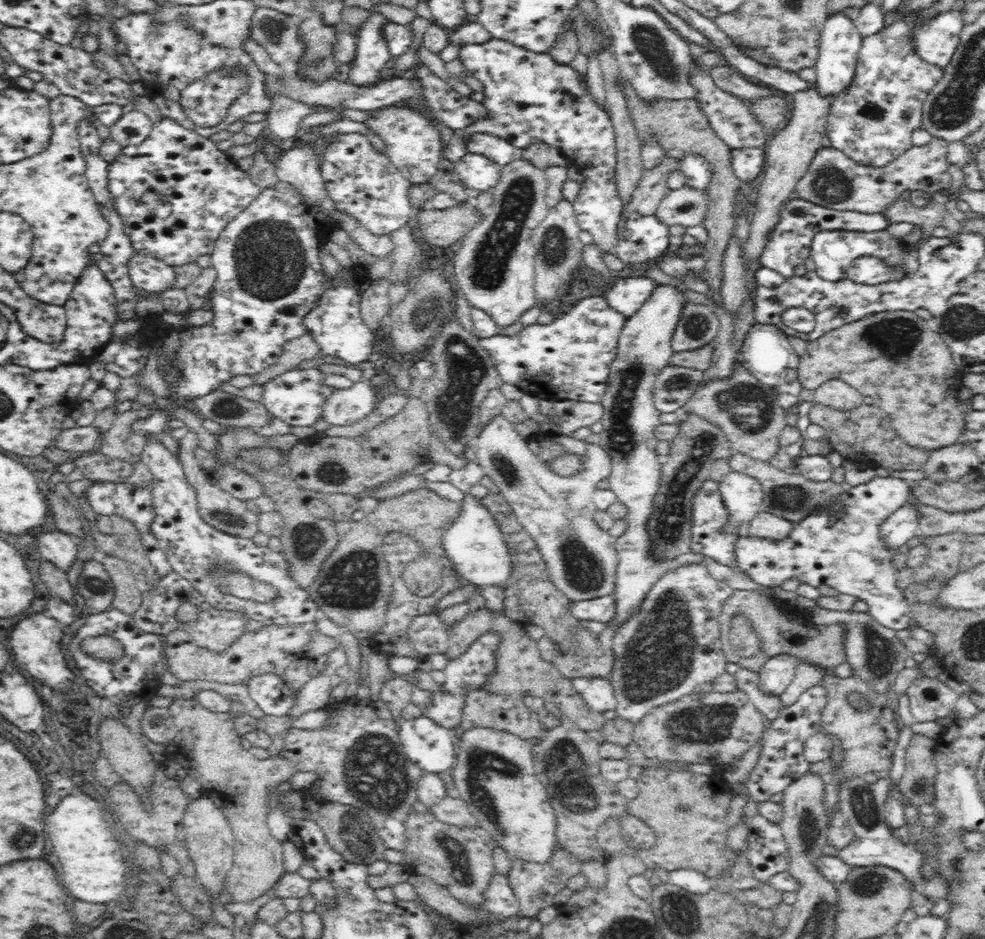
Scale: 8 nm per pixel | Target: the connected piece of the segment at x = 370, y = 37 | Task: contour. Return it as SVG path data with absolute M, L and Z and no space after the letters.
M374 12L359 28L360 34L355 36L355 62L350 66L352 72L348 83L369 87L384 80L386 62L392 58L383 36L384 26L389 22L380 12Z

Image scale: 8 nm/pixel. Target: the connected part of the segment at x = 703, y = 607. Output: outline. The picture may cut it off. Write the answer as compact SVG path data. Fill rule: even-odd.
M702 563L679 565L653 584L634 616L630 616L612 638L614 664L610 681L617 700L615 711L618 717L635 724L651 708L673 703L690 693L702 692L717 676L726 673L728 662L720 643L720 617L722 605L733 592L734 589L725 582L710 576Z

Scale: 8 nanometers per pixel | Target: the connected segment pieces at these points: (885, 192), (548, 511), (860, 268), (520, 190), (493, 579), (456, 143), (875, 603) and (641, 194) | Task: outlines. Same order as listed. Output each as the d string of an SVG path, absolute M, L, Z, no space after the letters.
M934 137L926 146L912 146L904 155L881 167L854 162L836 148L820 148L806 174L795 186L793 197L802 198L836 210L854 210L864 214L884 213L906 190L922 190L937 195L953 186L947 161L948 142Z
M501 414L490 419L476 436L471 451L473 457L484 467L485 474L490 477L513 509L518 523L540 548L539 553L548 566L548 576L560 592L571 601L585 601L612 595L619 557L615 550L614 538L599 528L593 518L597 511L593 502L593 495L597 490L596 483L610 477L612 457L599 444L587 444L585 455L582 456L584 471L576 473L576 476L559 476L529 449L526 438L522 437L514 426L513 422L506 420Z
M860 256L846 270L846 280L876 286L884 282L900 282L908 276L903 266L889 266L876 256Z
M520 159L501 165L500 175L498 184L491 190L492 206L483 214L481 221L450 250L452 261L447 263L447 266L457 290L463 294L470 306L488 313L500 328L504 328L508 324L514 324L526 308L537 304L534 289L536 249L533 245L533 230L546 218L550 208L545 201L548 183L543 169Z
M465 494L462 511L456 521L441 536L444 551L442 552L468 583L482 585L500 585L508 587L513 570L512 556L504 541L499 524L493 515L480 504L480 500Z
M492 38L483 44L468 44L460 50L460 60L466 67L469 75L478 79L484 85L484 100L482 106L486 107L487 117L476 119L472 124L463 129L450 130L453 134L443 152L450 162L456 163L467 154L465 139L472 134L485 133L503 140L508 140L515 148L522 150L535 143L548 144L558 148L564 157L570 160L583 175L580 194L573 202L573 209L577 213L578 225L582 231L590 232L594 237L594 244L601 253L613 252L618 244L617 232L620 216L623 212L623 202L620 198L616 184L616 132L609 114L596 105L584 81L586 76L580 76L570 66L557 64L546 53L534 53L518 47L504 40Z
M876 476L866 484L848 489L839 497L832 509L821 509L804 517L802 521L795 524L795 528L785 540L750 537L748 534L740 536L735 545L736 567L738 571L746 573L752 582L769 590L781 586L789 578L795 578L813 587L826 584L842 594L854 596L866 602L869 614L886 628L896 631L908 629L913 615L911 604L905 597L905 593L898 589L898 580L886 578L886 570L890 576L895 572L896 552L888 549L888 545L882 541L881 526L888 516L905 506L912 496L909 482L900 480L900 478L891 478L891 476L887 478Z
M666 159L659 168L645 169L627 208L644 216L654 215L661 200L669 191L667 180L677 164L678 162L673 159Z

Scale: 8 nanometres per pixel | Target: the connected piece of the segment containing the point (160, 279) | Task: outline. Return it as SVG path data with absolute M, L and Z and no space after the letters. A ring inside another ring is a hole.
M136 253L128 259L128 274L136 290L164 293L176 283L174 267L150 255Z

